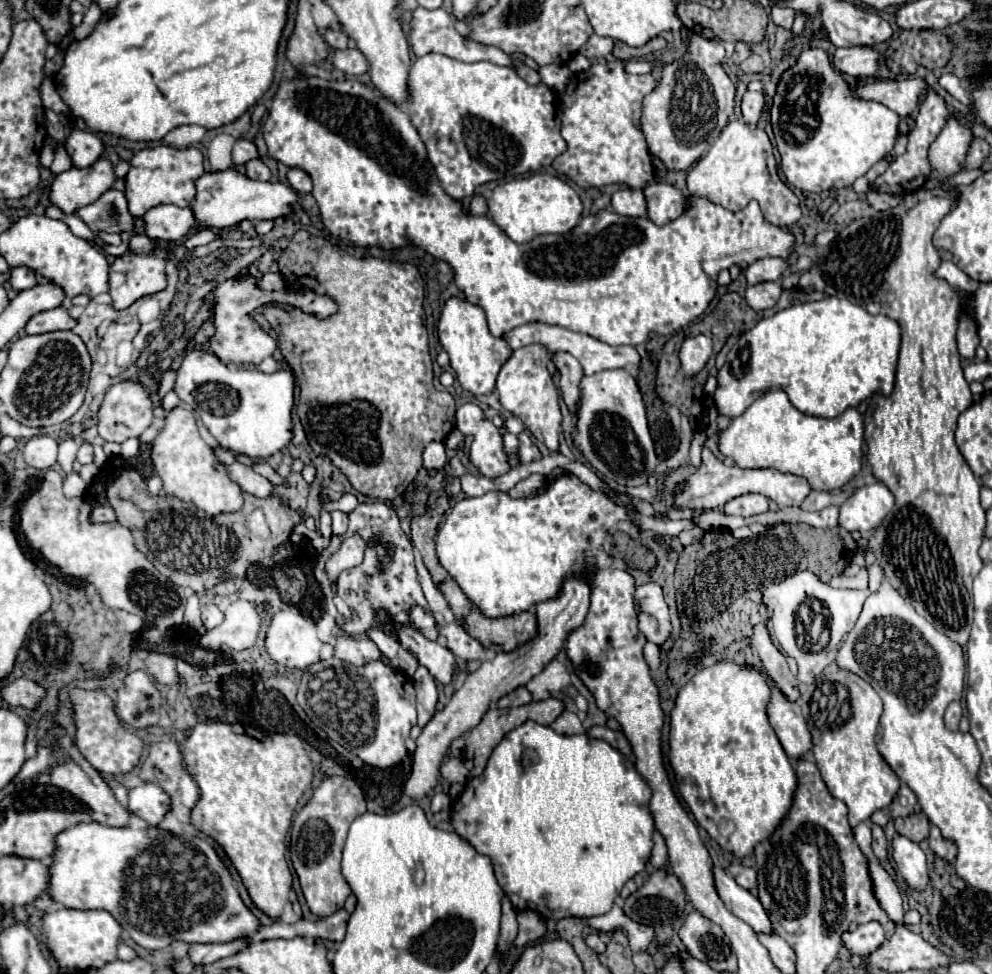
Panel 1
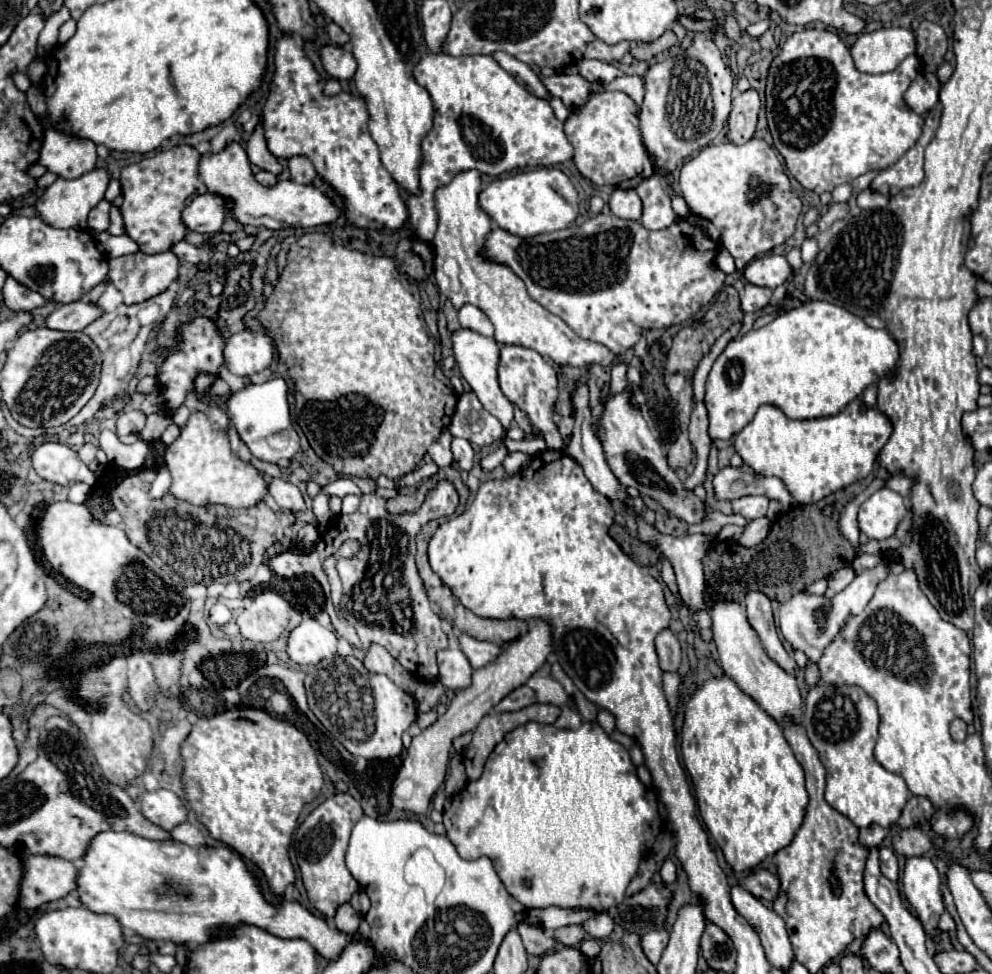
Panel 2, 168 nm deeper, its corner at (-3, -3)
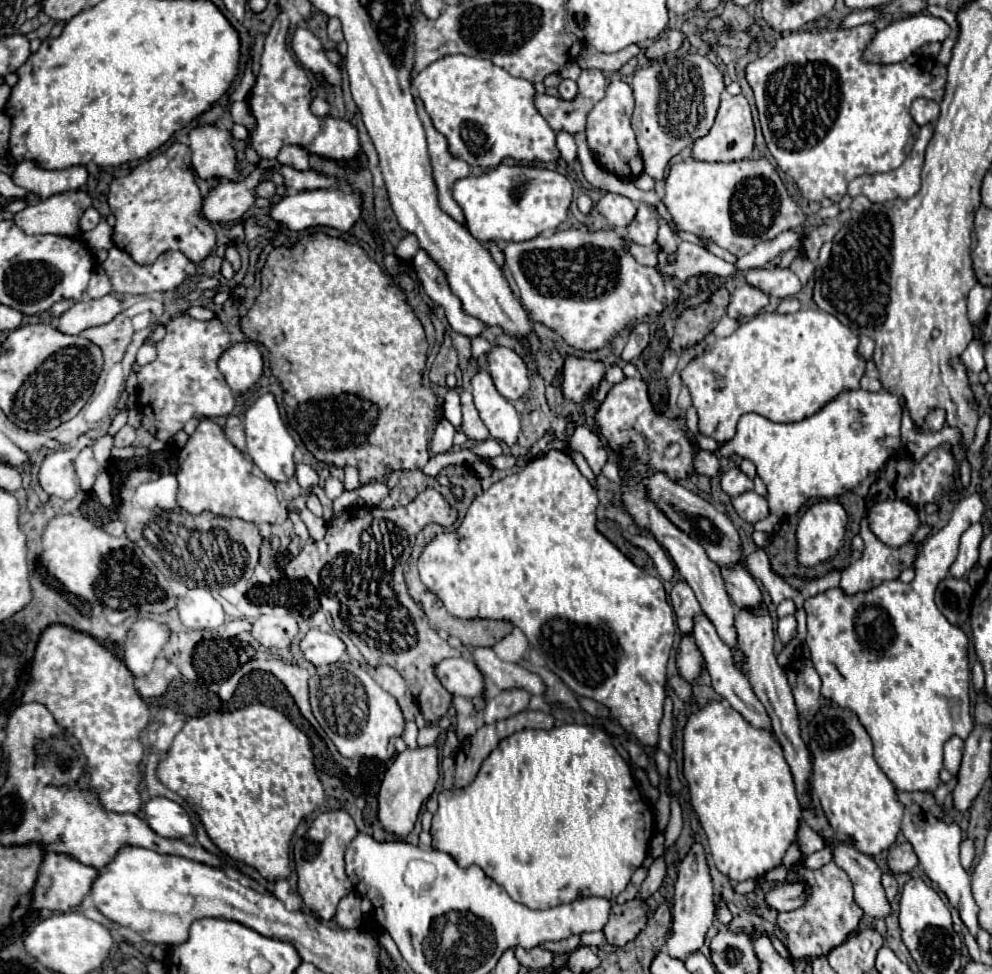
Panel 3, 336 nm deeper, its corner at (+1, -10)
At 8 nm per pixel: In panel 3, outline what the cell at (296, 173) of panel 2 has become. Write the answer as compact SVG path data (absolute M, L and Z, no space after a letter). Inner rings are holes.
M283 146L277 160L279 164L291 166L295 170L309 170L309 154L301 146Z

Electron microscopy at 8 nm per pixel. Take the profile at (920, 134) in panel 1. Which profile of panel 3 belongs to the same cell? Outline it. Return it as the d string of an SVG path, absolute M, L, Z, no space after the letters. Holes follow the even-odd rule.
M933 124L921 126L921 132L915 140L915 146L907 160L887 174L869 174L859 176L849 184L849 196L867 196L871 202L887 202L895 198L911 198L919 192L921 186L921 166L923 154L933 138Z

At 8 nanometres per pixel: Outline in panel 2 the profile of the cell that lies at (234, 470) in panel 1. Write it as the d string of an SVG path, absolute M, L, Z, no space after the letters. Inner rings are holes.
M267 479L269 481L269 495L277 501L281 509L289 509L293 513L301 513L307 509L299 487L283 481L283 479Z

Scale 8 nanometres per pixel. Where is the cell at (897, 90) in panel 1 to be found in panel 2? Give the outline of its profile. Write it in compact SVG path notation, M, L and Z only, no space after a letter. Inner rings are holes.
M921 73L905 93L905 103L919 115L925 115L939 101L941 83L933 73Z

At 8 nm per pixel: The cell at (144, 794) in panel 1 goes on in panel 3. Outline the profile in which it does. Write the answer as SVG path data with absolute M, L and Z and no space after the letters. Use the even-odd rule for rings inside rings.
M151 798L145 806L145 822L163 838L183 838L193 834L187 812L169 798Z

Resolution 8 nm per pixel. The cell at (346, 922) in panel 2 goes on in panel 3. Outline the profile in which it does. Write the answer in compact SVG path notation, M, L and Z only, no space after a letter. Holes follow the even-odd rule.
M351 892L349 896L345 896L339 906L337 906L337 914L335 914L335 922L339 924L339 928L359 928L361 926L361 898Z

